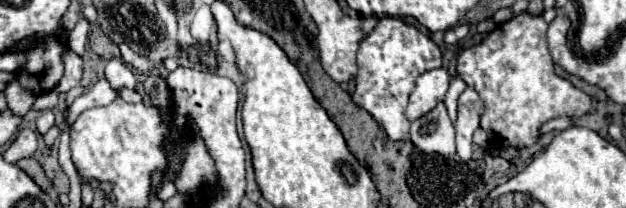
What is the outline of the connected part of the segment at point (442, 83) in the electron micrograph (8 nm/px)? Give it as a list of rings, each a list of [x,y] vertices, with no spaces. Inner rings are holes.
[[[432,69],[418,77],[414,91],[410,93],[410,103],[406,109],[406,117],[416,121],[418,117],[432,111],[448,91],[448,71],[446,69]]]

